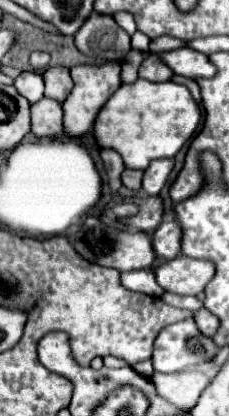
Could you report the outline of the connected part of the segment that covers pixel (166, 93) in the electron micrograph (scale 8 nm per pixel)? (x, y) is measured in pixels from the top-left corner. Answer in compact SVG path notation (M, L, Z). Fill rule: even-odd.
M137 78L133 84L123 84L107 100L95 120L93 132L97 144L119 152L127 168L145 170L155 158L173 158L195 134L199 122L199 104L193 100L187 86L173 80L149 82Z

